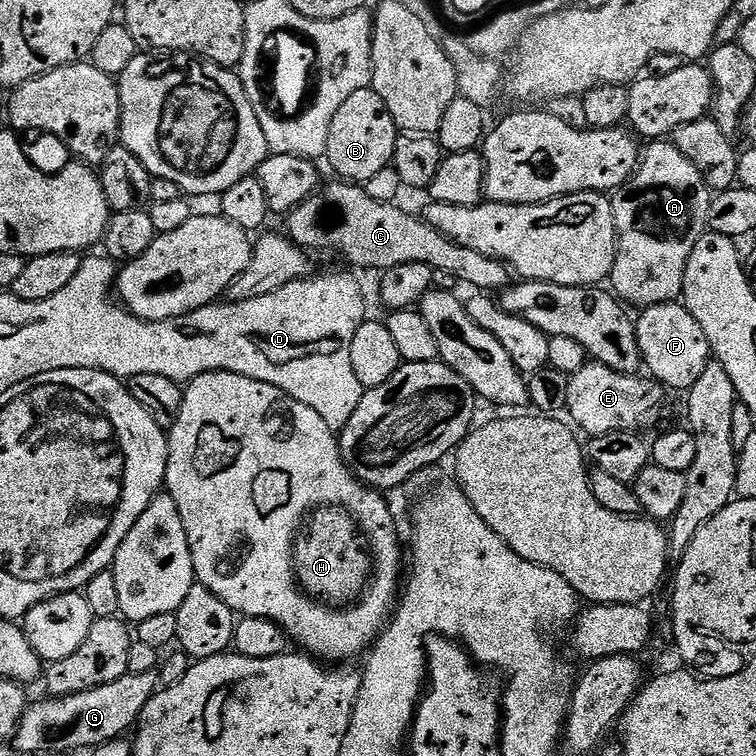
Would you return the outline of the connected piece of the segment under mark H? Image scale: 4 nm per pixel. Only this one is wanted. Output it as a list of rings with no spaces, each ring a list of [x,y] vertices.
[[[207,372],[187,381],[182,414],[178,414],[178,422],[174,422],[167,437],[166,492],[174,498],[178,514],[182,514],[182,526],[186,526],[186,538],[190,542],[190,554],[198,583],[206,586],[206,590],[218,594],[218,598],[222,598],[222,602],[226,602],[226,606],[230,606],[230,610],[241,617],[257,616],[273,620],[282,626],[293,645],[299,646],[307,655],[321,662],[352,662],[359,652],[367,653],[389,623],[398,604],[398,593],[402,588],[400,536],[396,533],[392,508],[384,501],[385,493],[369,488],[348,469],[334,429],[326,426],[326,422],[322,422],[322,417],[310,410],[310,406],[302,406],[302,402],[278,390],[278,386],[270,386],[266,382],[258,382],[233,372]]]

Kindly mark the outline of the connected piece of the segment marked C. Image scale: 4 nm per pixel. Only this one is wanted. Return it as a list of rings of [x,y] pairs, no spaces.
[[[325,183],[309,200],[302,202],[302,206],[298,206],[293,212],[288,213],[286,235],[298,247],[311,250],[313,253],[315,253],[314,251],[333,252],[334,255],[341,256],[346,263],[353,264],[356,268],[387,270],[394,266],[418,262],[430,266],[432,269],[442,270],[445,274],[454,274],[454,278],[461,285],[469,284],[472,290],[479,290],[484,294],[492,294],[497,290],[509,287],[510,269],[501,260],[486,258],[486,254],[478,254],[478,250],[466,250],[466,246],[458,246],[452,240],[444,237],[438,230],[434,230],[434,226],[430,226],[427,219],[420,217],[419,220],[418,217],[403,212],[396,204],[374,202],[374,198],[370,198],[370,194],[366,194],[366,190],[359,183],[335,183]]]

